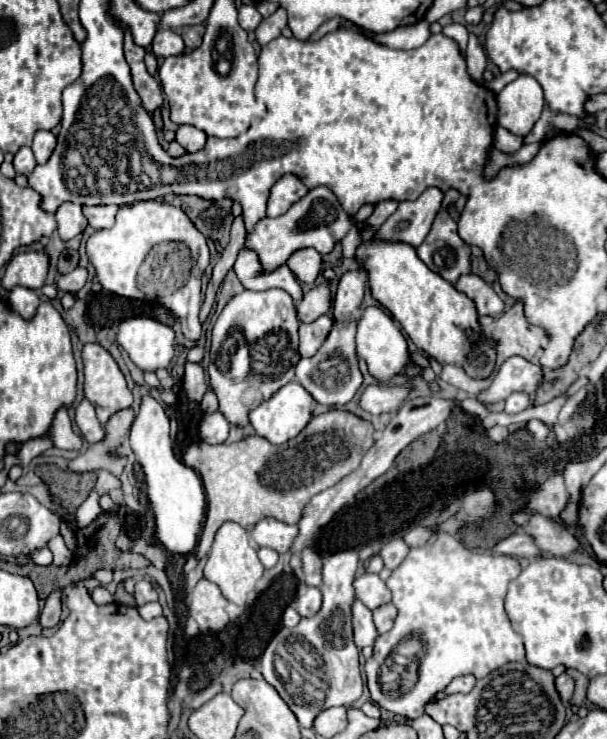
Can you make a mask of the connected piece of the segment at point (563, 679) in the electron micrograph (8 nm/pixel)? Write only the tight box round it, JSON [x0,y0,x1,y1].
[555,674,575,704]

